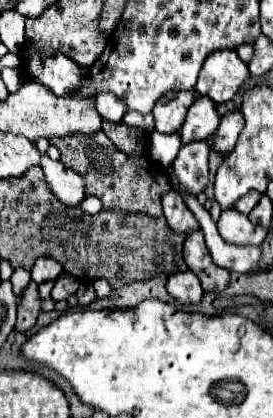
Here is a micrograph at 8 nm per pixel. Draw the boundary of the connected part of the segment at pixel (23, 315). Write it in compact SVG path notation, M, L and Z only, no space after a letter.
M30 282L30 286L26 288L26 294L18 306L18 320L16 320L18 332L26 332L34 326L34 322L40 314L40 304L42 304L42 300L38 298L38 284Z

